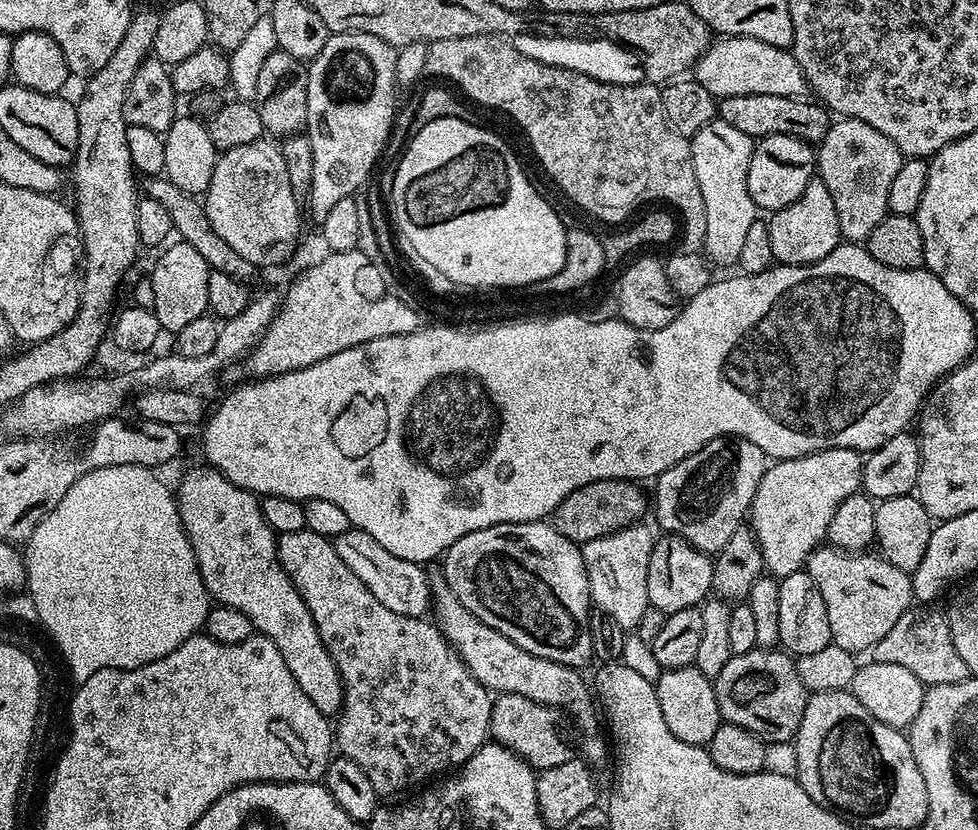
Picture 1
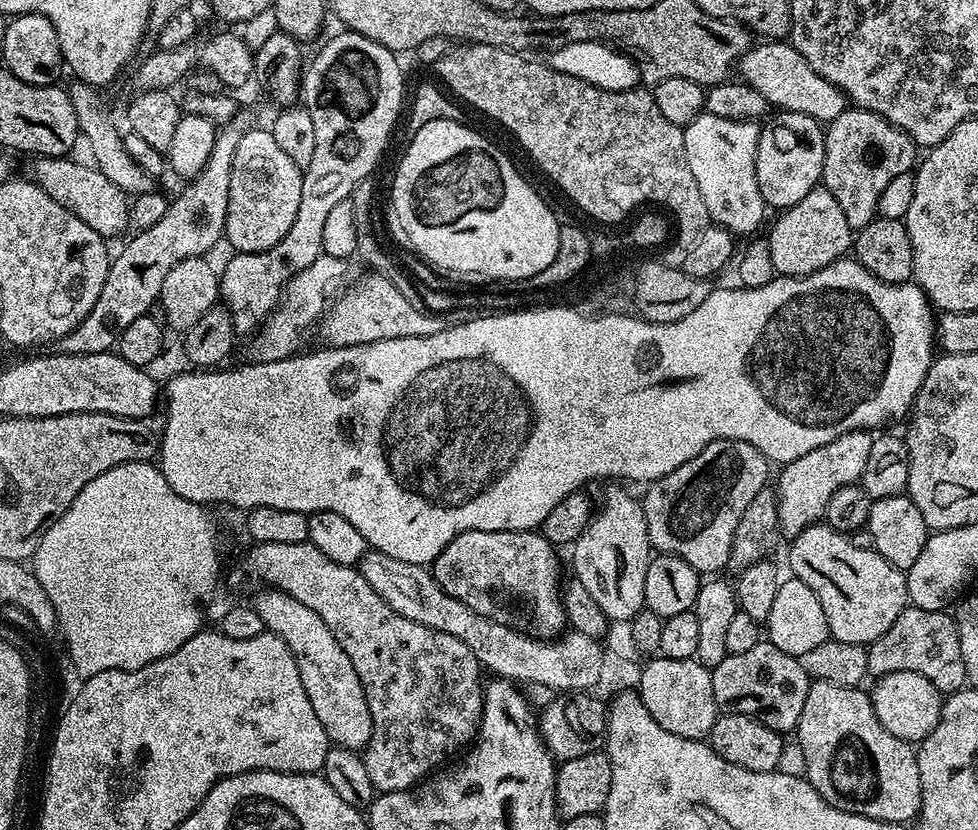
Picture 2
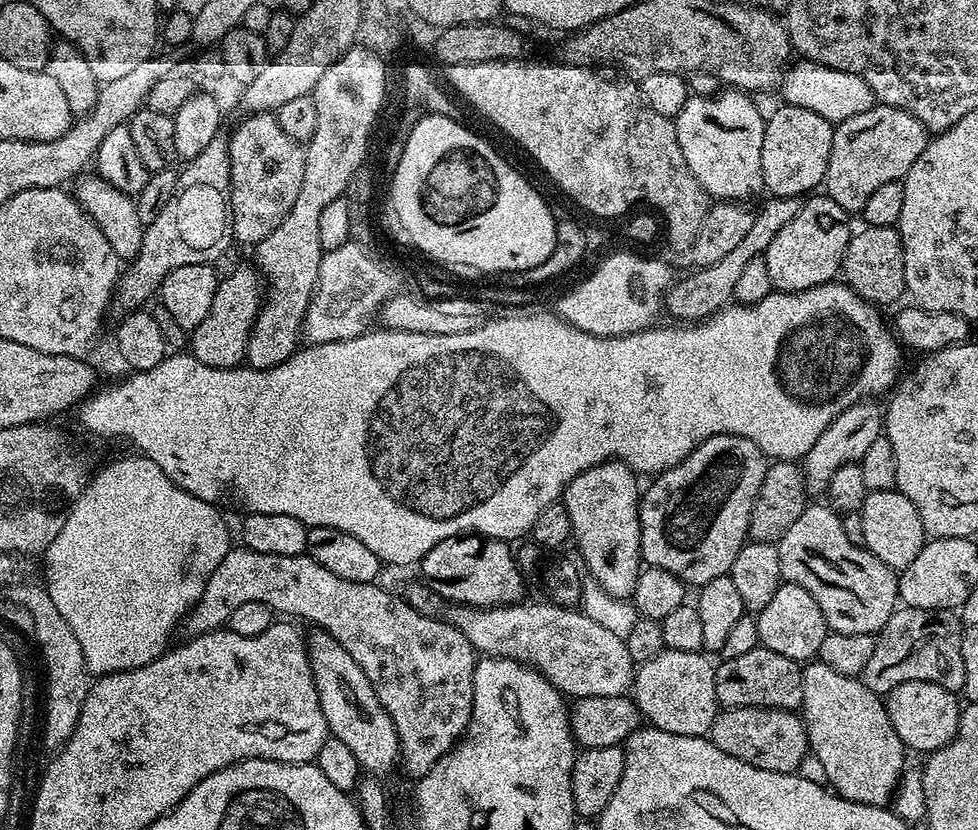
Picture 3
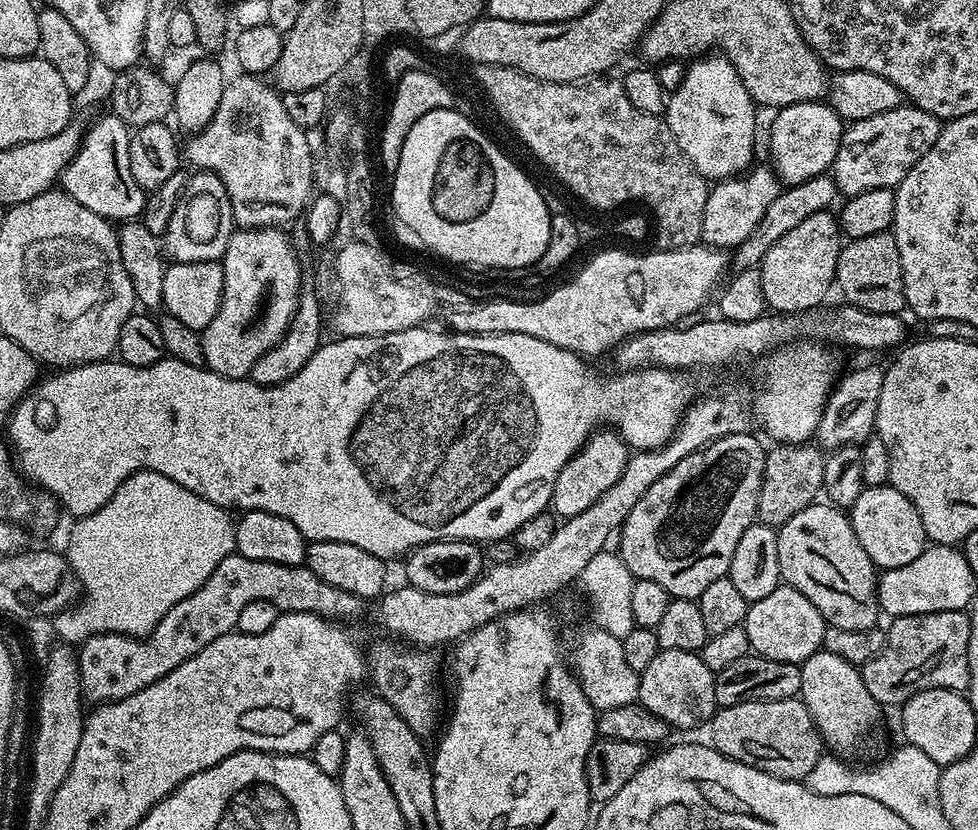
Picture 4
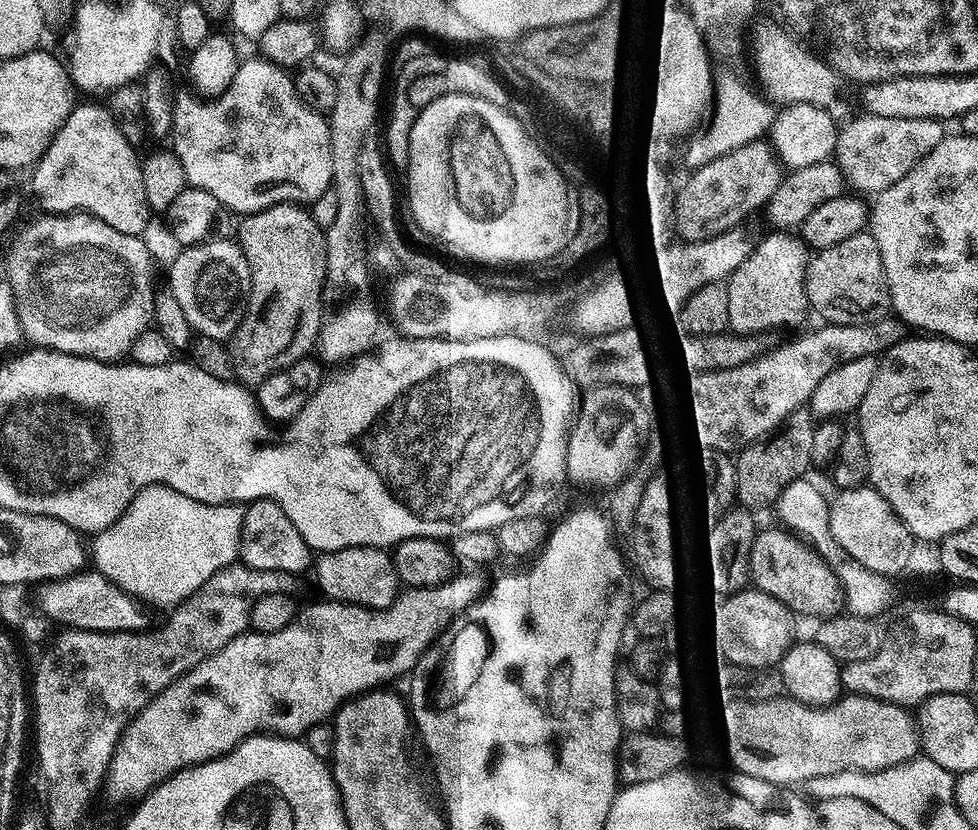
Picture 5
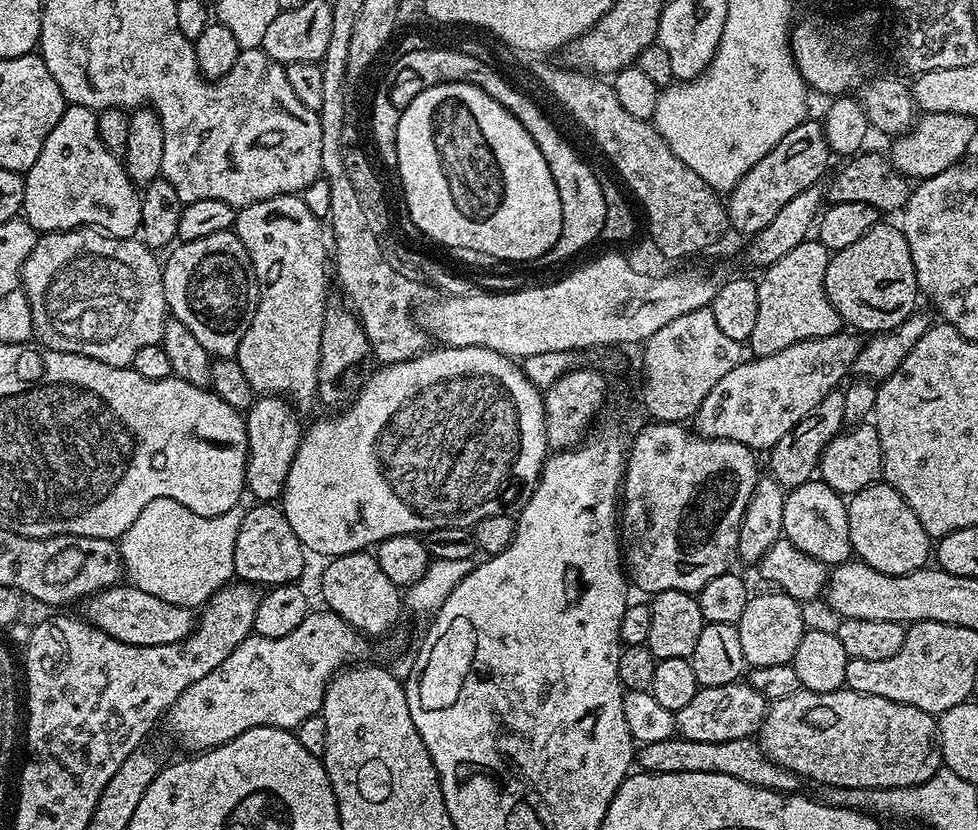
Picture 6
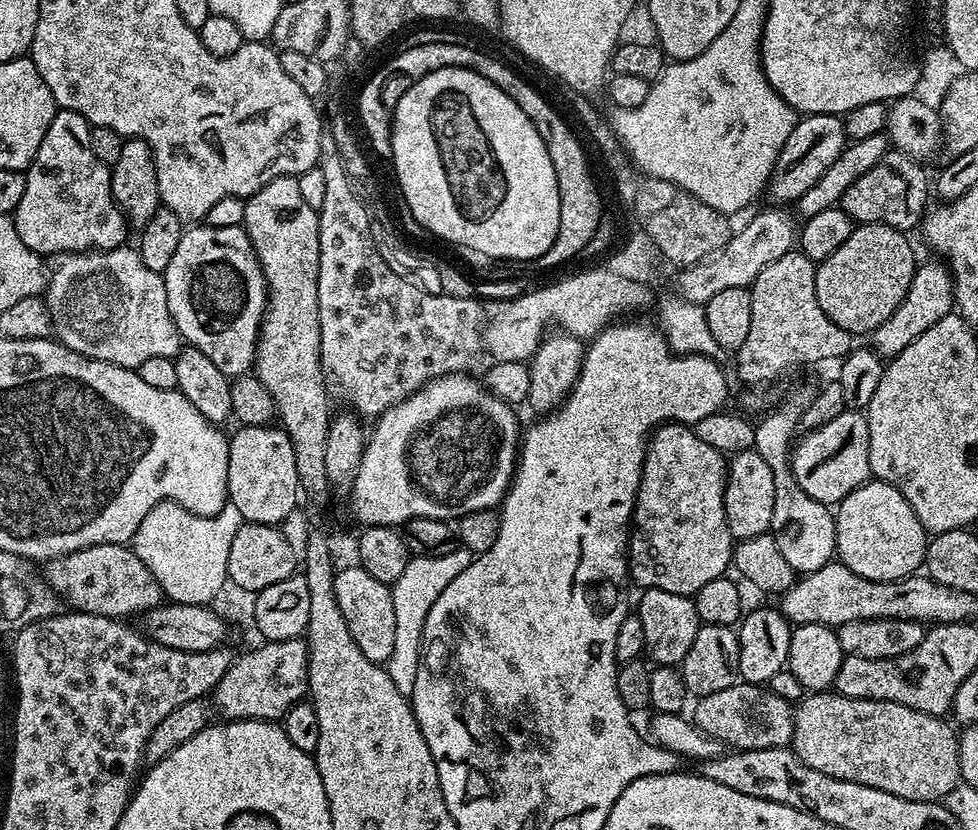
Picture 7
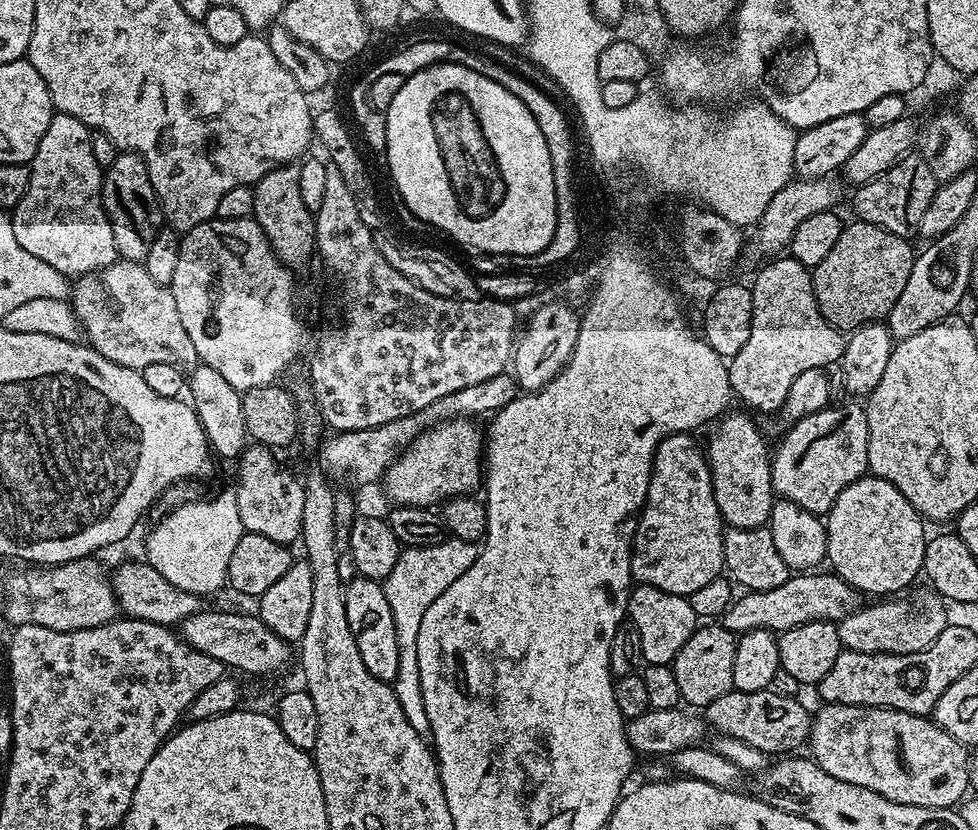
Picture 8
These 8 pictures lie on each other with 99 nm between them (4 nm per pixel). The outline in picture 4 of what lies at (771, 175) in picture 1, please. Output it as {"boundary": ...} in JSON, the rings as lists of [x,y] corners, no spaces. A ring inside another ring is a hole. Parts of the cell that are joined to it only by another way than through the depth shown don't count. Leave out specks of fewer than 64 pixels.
{"boundary":[[[807,100],[779,109],[772,120],[772,137],[768,144],[772,147],[771,167],[785,185],[801,184],[815,176],[825,175],[831,169],[838,154],[840,140],[844,136],[845,121],[832,105],[827,102]]]}

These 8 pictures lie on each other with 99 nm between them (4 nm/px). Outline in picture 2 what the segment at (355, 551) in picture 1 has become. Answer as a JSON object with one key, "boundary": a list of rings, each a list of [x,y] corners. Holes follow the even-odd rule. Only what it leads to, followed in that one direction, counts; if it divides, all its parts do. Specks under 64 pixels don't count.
{"boundary":[[[369,550],[360,559],[358,567],[366,578],[366,582],[370,582],[370,586],[374,586],[376,593],[384,599],[386,606],[398,610],[398,614],[410,618],[410,622],[422,622],[422,626],[442,630],[442,634],[454,634],[454,638],[458,638],[458,642],[466,642],[466,646],[470,646],[481,669],[488,671],[489,668],[493,677],[519,682],[521,685],[541,684],[544,688],[557,688],[555,690],[557,693],[567,694],[595,689],[592,687],[599,682],[600,675],[604,672],[606,652],[601,641],[586,638],[586,634],[578,634],[571,630],[565,631],[559,638],[537,638],[519,632],[516,628],[502,626],[502,622],[482,618],[482,614],[470,610],[470,606],[466,606],[466,602],[458,602],[458,598],[450,598],[450,594],[446,594],[446,590],[442,590],[438,586],[438,582],[425,565],[414,562],[398,562],[398,558],[390,558],[381,552]]]}

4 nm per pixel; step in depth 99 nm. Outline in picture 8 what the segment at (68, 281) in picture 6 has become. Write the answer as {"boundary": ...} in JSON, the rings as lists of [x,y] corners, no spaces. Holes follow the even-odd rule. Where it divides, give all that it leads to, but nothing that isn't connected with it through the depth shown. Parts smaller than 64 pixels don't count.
{"boundary":[[[117,259],[116,263],[106,266],[100,272],[86,272],[83,276],[75,277],[74,283],[70,288],[70,307],[76,315],[76,321],[80,324],[83,339],[87,341],[94,351],[102,354],[102,358],[106,358],[118,366],[143,370],[146,366],[154,366],[154,362],[170,362],[177,366],[185,366],[184,364],[192,366],[197,363],[194,342],[190,342],[190,334],[186,334],[186,326],[182,326],[182,318],[178,318],[178,302],[174,302],[174,294],[171,287],[154,282],[154,278],[150,278],[150,274],[146,274],[143,263],[135,260]]]}

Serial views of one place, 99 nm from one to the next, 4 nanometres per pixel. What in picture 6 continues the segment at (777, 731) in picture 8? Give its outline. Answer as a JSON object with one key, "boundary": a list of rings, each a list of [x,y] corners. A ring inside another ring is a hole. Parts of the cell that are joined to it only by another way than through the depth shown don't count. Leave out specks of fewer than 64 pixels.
{"boundary":[[[747,682],[697,687],[696,693],[681,708],[675,709],[676,731],[685,740],[694,742],[730,742],[747,740],[760,731],[760,723],[768,711],[769,701]]]}

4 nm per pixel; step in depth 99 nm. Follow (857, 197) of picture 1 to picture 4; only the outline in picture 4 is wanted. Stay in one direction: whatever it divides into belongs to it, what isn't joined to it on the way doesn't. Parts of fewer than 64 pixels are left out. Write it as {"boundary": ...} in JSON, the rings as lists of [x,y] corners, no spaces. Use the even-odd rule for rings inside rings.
{"boundary":[[[901,106],[894,110],[886,110],[886,114],[874,114],[874,118],[862,118],[851,121],[845,127],[844,136],[838,146],[838,154],[834,158],[830,175],[836,182],[836,187],[845,197],[857,196],[866,190],[879,188],[895,189],[897,184],[906,178],[906,174],[938,142],[938,134],[942,127],[941,120],[931,116],[926,110],[911,106]]]}

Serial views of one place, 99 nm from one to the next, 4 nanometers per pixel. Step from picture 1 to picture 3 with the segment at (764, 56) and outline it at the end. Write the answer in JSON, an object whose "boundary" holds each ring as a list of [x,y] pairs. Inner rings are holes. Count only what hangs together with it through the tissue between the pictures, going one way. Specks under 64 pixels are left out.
{"boundary":[[[803,58],[795,62],[789,63],[780,77],[778,93],[784,104],[793,104],[802,110],[814,110],[814,114],[822,114],[822,118],[834,126],[846,118],[854,118],[854,114],[866,114],[866,110],[876,107],[876,95],[861,76],[827,68]]]}

